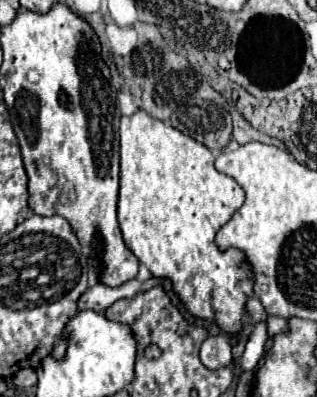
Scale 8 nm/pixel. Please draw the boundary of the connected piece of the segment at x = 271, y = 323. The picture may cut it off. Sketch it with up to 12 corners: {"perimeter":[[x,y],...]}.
{"perimeter":[[270,315],[268,333],[288,331],[286,319]]}

